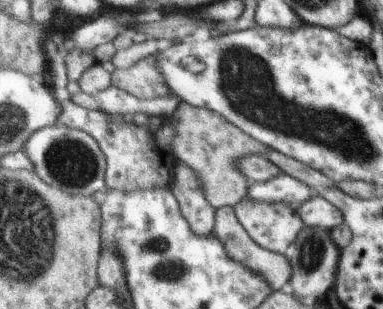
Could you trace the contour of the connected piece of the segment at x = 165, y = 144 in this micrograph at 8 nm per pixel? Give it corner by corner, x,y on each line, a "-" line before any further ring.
50,37
43,40
43,50
49,60
49,71
52,75
51,86
53,97
60,102
62,111
58,123
72,129
90,134
100,146
107,162
106,186
109,189
134,193
152,187
171,191
176,183
175,165
177,156
174,154
174,138
176,130
170,123
171,118
161,118
136,112
128,115
107,115
76,105
67,90
68,76
65,61
60,57
56,44

